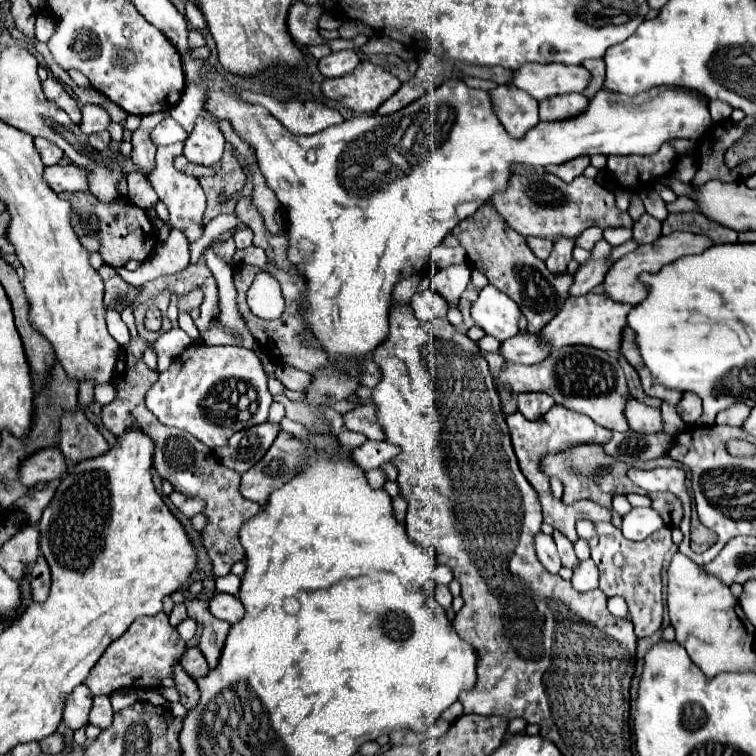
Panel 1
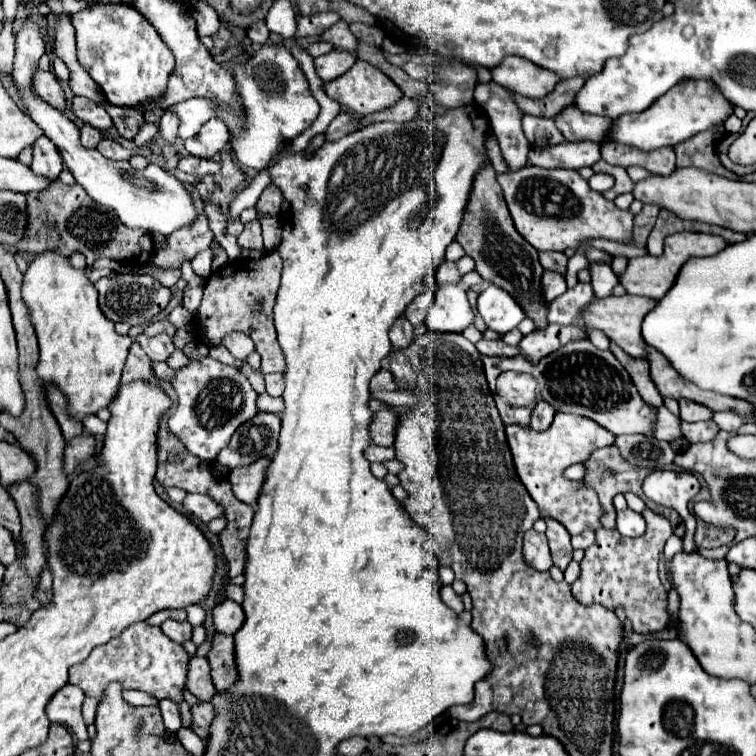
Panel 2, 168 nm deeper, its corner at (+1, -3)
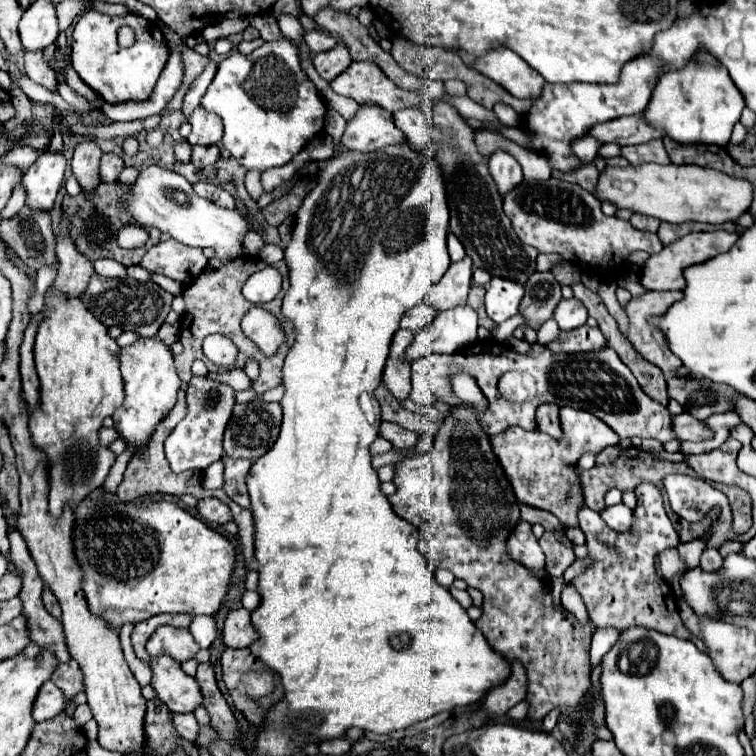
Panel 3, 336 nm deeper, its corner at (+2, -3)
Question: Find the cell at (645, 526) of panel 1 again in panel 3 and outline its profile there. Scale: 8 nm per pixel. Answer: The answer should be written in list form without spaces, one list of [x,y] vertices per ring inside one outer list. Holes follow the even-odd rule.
[[[620,503],[614,507],[604,507],[600,517],[614,531],[628,531],[630,523],[632,523],[632,509],[628,509],[624,503]]]

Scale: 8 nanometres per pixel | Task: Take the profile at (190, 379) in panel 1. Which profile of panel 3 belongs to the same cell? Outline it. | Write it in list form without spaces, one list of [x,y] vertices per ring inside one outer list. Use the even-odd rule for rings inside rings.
[[[192,377],[186,389],[186,403],[188,403],[188,415],[176,425],[174,433],[164,443],[166,459],[170,461],[170,467],[174,473],[182,473],[188,469],[204,471],[206,467],[210,467],[214,461],[222,457],[224,429],[230,419],[230,411],[236,405],[234,389],[222,383],[210,381],[208,377]]]

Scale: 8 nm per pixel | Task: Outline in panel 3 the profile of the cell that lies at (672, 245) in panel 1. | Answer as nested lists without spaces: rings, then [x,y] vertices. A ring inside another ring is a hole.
[[[710,231],[710,233],[690,233],[682,239],[678,239],[674,245],[666,245],[660,253],[650,255],[650,259],[644,263],[640,283],[648,291],[670,291],[670,289],[684,289],[686,279],[684,279],[684,269],[696,263],[704,263],[720,253],[726,253],[732,249],[732,245],[738,241],[738,233],[728,233],[728,231]]]

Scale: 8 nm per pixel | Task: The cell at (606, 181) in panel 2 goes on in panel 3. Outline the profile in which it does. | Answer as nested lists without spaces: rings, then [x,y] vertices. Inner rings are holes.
[[[626,165],[626,167],[606,167],[596,183],[596,197],[608,201],[618,209],[628,209],[640,215],[656,217],[668,223],[702,221],[702,223],[724,223],[738,219],[750,207],[752,187],[746,179],[734,179],[722,175],[708,167],[694,165]]]

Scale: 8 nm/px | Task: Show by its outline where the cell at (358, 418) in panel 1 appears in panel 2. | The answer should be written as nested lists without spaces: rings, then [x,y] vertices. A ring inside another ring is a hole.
[[[381,409],[381,411],[373,413],[373,421],[369,425],[371,441],[381,447],[393,447],[395,425],[397,425],[397,415],[393,411]]]

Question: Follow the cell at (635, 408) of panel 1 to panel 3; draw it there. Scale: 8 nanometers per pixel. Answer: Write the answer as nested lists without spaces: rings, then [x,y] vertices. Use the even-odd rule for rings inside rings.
[[[688,411],[674,417],[674,431],[680,441],[706,441],[714,437],[714,431],[706,425],[706,421],[694,419]]]

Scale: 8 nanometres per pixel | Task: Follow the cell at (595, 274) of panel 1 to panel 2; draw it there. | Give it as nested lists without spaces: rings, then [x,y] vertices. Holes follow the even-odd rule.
[[[579,281],[575,287],[567,289],[563,295],[559,295],[559,299],[551,301],[549,315],[547,315],[549,323],[559,323],[559,325],[575,323],[583,305],[587,305],[593,297],[595,297],[595,293],[593,293],[591,283]]]

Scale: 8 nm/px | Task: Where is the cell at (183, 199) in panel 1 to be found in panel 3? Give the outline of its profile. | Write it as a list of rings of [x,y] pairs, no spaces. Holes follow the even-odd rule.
[[[168,239],[148,249],[140,265],[152,273],[162,273],[180,285],[190,287],[206,269],[208,259],[202,255],[202,249],[186,247],[174,239]]]

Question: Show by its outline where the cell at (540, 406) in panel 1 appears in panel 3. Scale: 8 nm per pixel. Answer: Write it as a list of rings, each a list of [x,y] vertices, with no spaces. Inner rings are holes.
[[[542,405],[538,407],[536,411],[536,417],[538,417],[538,429],[560,439],[562,437],[562,427],[560,427],[560,417],[558,417],[558,405]]]

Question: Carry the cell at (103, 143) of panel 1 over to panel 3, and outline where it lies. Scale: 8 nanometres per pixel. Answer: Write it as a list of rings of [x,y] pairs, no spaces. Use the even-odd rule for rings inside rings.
[[[112,153],[102,155],[102,159],[100,159],[102,183],[114,183],[122,169],[124,169],[124,161],[118,155],[112,155]]]

